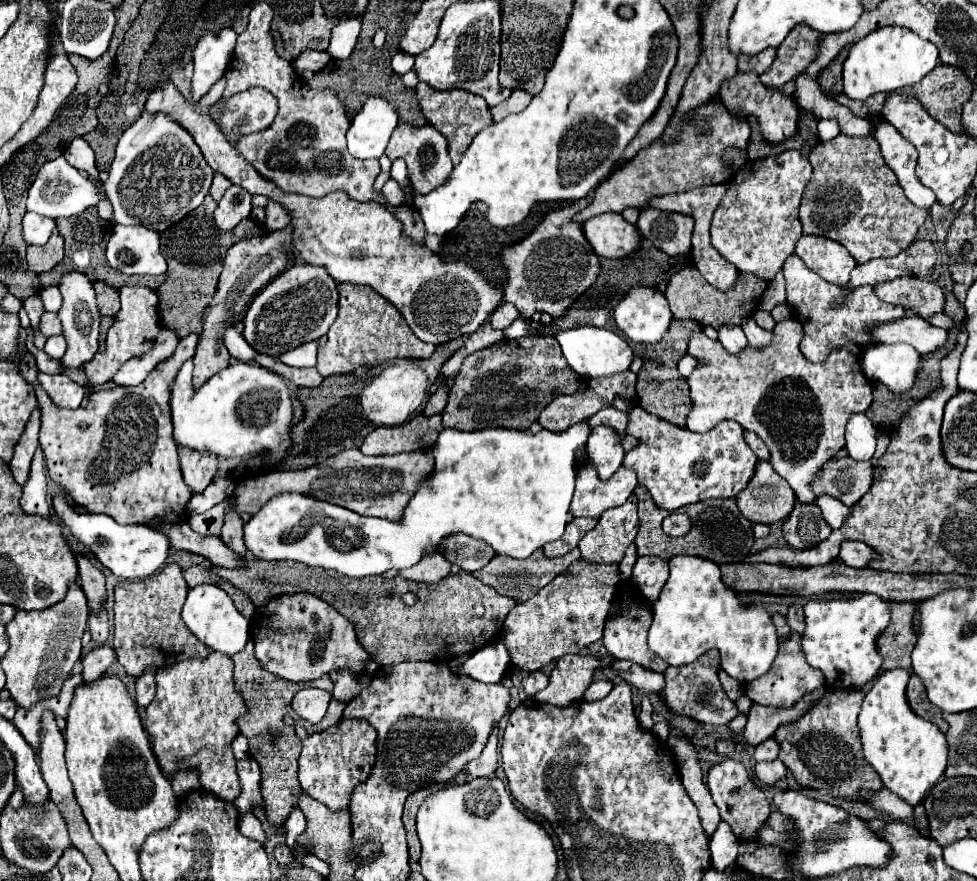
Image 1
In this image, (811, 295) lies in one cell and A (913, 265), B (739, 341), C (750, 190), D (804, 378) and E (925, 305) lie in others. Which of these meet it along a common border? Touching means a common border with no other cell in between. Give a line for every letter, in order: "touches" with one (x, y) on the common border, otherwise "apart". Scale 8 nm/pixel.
A: touches (857, 287)
B: apart
C: touches (786, 259)
D: touches (829, 349)
E: touches (888, 302)

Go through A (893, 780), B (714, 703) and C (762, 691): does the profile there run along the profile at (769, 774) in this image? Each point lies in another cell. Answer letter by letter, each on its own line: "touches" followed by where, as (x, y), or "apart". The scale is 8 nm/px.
A: apart
B: apart
C: apart

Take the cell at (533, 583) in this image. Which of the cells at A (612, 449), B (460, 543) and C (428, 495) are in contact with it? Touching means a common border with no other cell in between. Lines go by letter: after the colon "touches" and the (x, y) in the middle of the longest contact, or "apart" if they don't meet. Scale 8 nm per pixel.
A: apart
B: touches (484, 566)
C: touches (518, 558)

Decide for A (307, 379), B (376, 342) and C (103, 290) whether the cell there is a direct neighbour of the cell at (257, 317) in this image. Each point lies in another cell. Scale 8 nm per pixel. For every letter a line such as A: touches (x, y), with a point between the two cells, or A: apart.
A: touches (268, 355)
B: touches (337, 310)
C: apart

